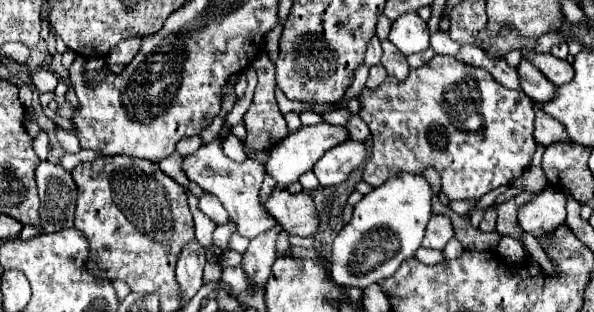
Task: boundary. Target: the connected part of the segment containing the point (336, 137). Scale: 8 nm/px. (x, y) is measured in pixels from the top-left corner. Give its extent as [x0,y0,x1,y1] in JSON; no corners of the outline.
[264,122,348,188]

